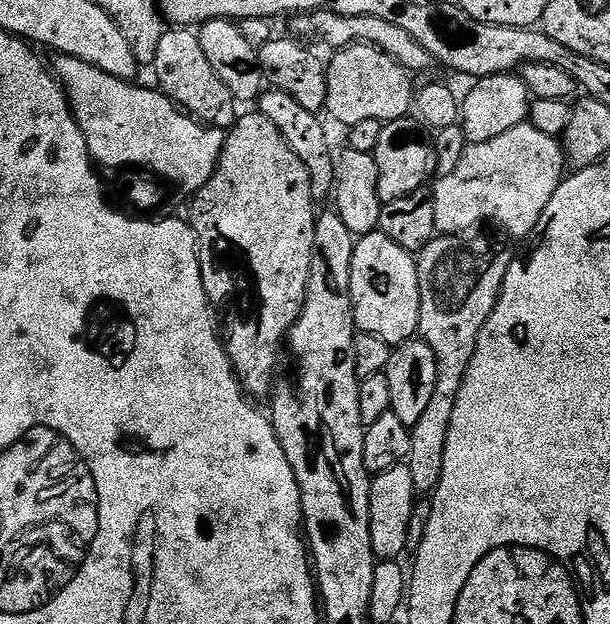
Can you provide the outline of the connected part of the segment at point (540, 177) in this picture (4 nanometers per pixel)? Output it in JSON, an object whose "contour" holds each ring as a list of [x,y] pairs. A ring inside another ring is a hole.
{"contour":[[[529,121],[509,129],[509,133],[501,133],[501,137],[493,137],[493,141],[470,144],[461,153],[457,169],[434,180],[433,214],[437,216],[436,232],[445,235],[463,235],[474,232],[471,230],[481,226],[482,223],[496,223],[501,230],[526,240],[534,232],[537,221],[541,221],[545,205],[553,201],[553,193],[557,193],[557,189],[563,183],[565,178],[563,167],[565,168],[565,156],[562,142],[549,133],[541,133],[541,129],[537,129]]]}

